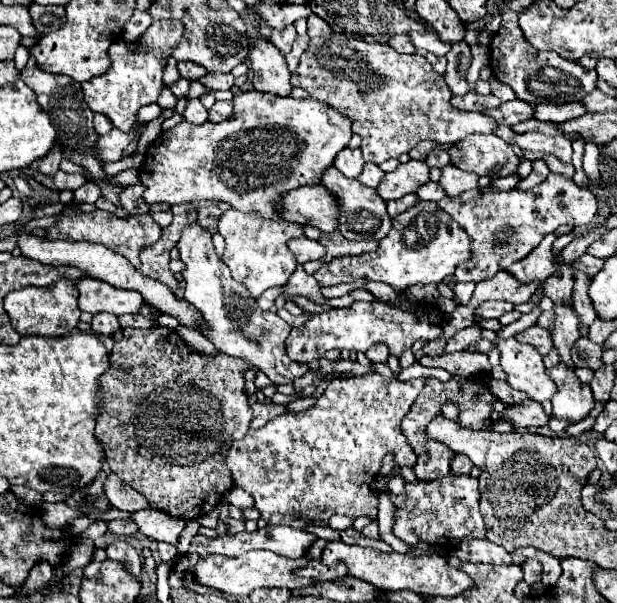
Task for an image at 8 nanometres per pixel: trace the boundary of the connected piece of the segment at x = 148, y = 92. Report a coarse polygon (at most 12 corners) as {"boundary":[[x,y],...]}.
{"boundary":[[157,20],[139,42],[111,44],[111,68],[83,82],[93,112],[127,132],[163,90],[185,36]]}

